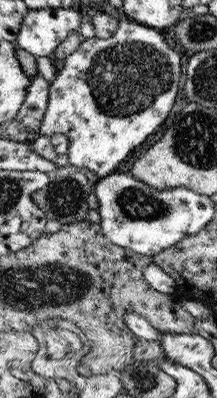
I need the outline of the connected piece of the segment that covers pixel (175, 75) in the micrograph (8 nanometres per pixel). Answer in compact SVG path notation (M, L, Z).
M122 21L112 38L96 36L85 39L74 53L60 65L58 77L49 84L49 100L40 125L40 135L50 137L62 134L69 140L67 151L69 164L86 168L98 178L113 174L120 161L124 161L132 149L142 145L170 113L182 75L182 59L170 49L155 28L140 23Z

